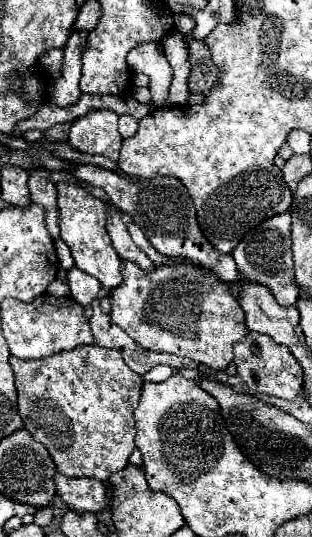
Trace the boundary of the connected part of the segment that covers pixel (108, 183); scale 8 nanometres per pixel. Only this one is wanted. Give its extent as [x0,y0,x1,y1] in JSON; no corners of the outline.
[71,164,239,282]

